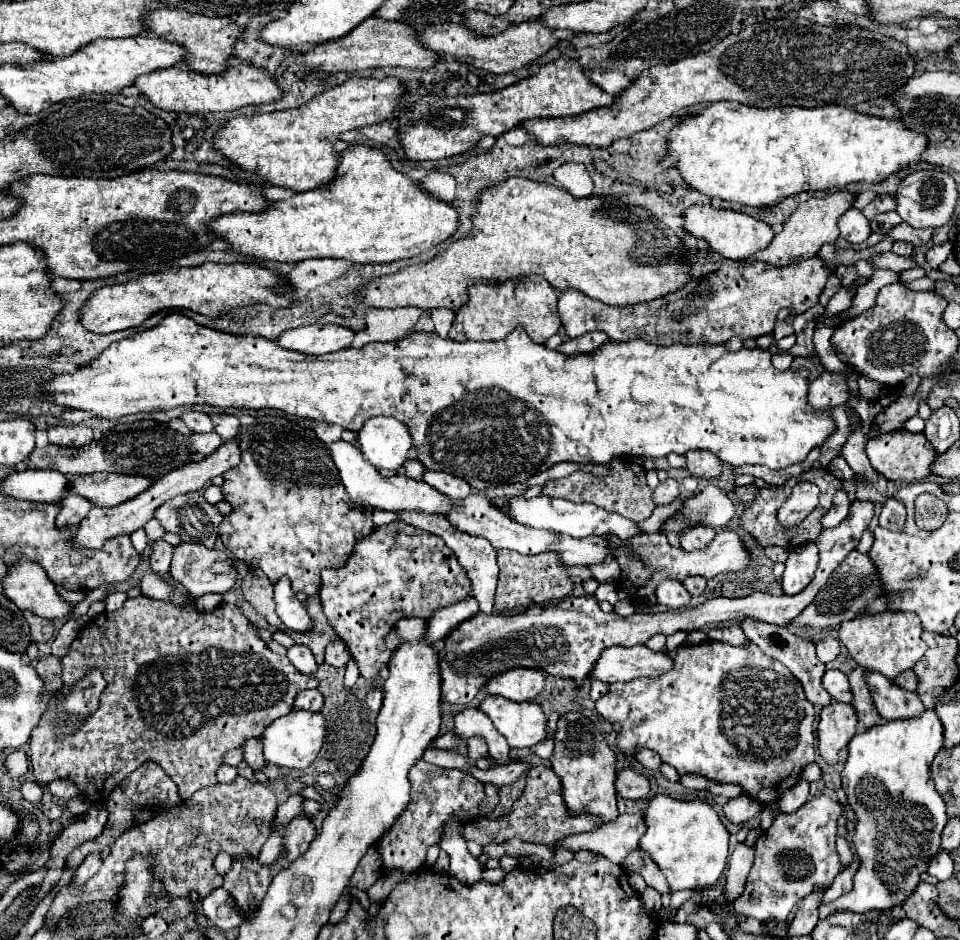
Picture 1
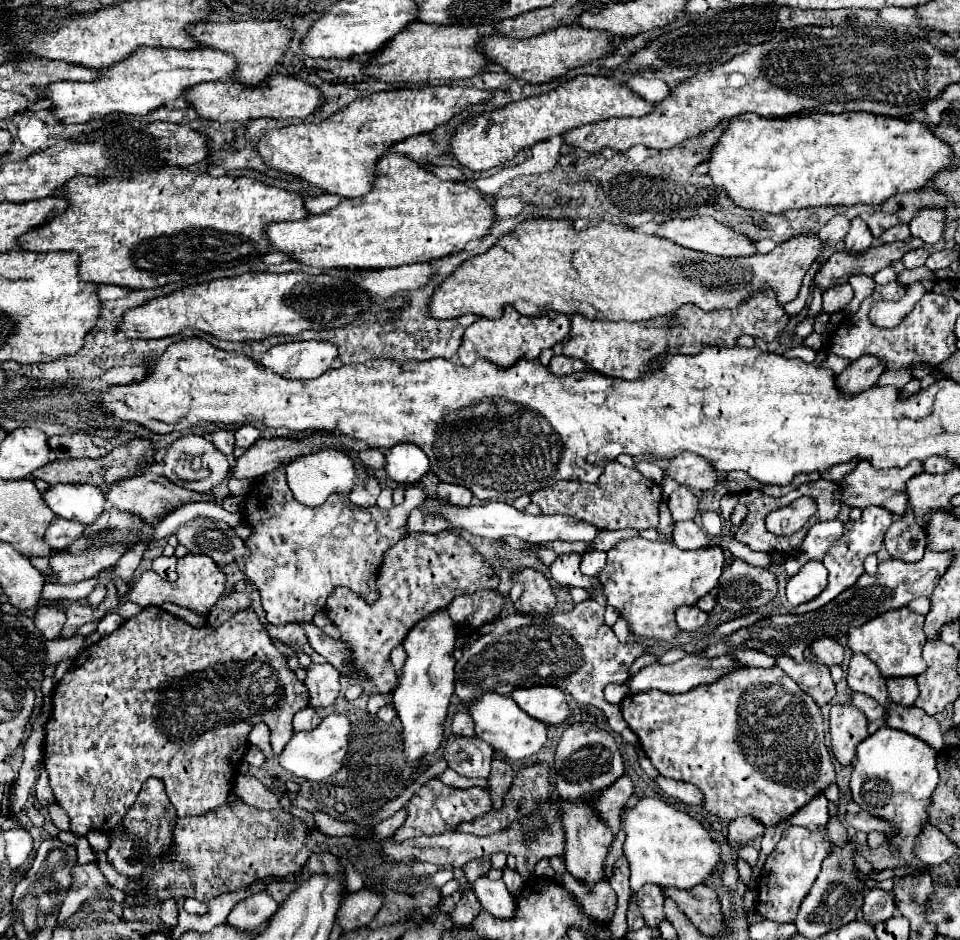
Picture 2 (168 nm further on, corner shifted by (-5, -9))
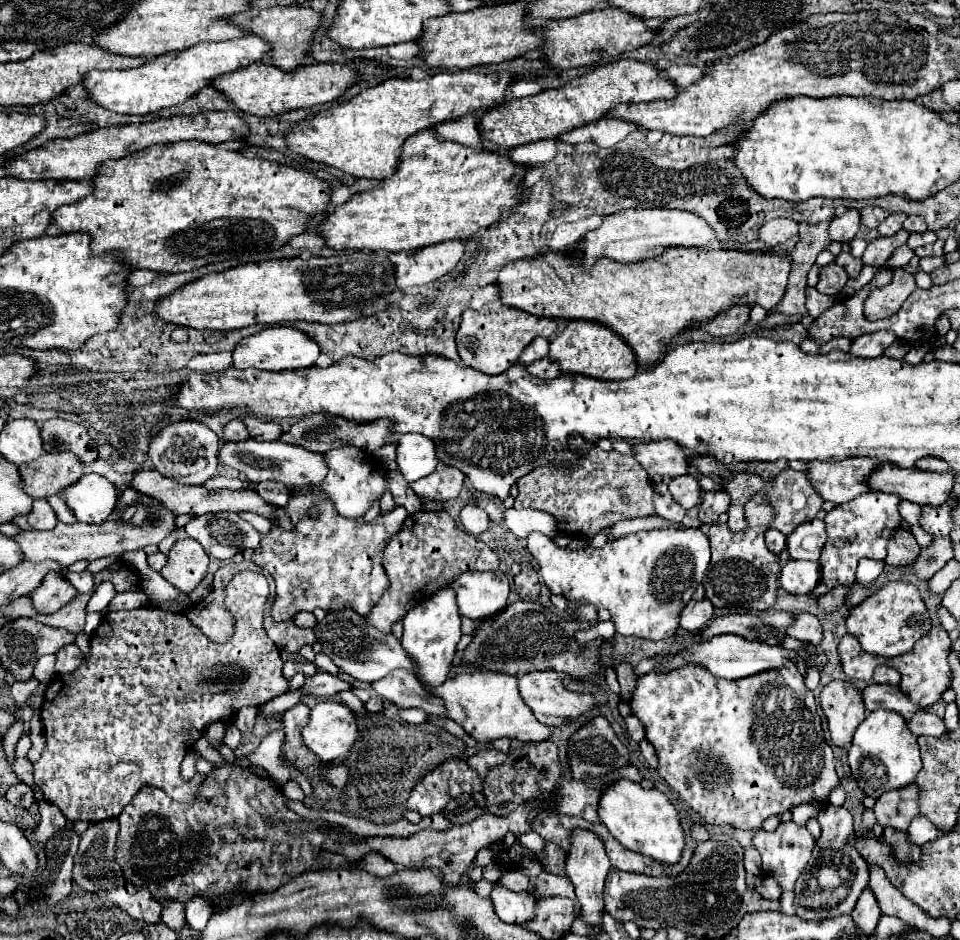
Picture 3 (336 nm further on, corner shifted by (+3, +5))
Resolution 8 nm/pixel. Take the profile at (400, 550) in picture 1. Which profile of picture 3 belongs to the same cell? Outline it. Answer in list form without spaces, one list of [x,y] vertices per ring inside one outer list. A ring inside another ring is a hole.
[[[419,510],[407,516],[405,526],[385,546],[383,568],[387,572],[389,586],[383,598],[379,598],[379,602],[371,608],[369,614],[363,616],[363,620],[375,626],[377,630],[391,632],[391,626],[399,622],[413,606],[423,602],[427,596],[435,594],[439,588],[449,586],[461,572],[497,570],[499,558],[485,542],[461,530],[445,510],[439,512]]]

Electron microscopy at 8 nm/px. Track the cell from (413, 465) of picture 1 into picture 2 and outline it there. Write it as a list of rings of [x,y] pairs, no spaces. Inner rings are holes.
[[[279,468],[279,470],[275,470],[275,472],[269,472],[269,474],[267,474],[267,482],[265,482],[265,480],[263,480],[263,482],[257,482],[257,484],[251,488],[251,492],[245,496],[245,512],[243,512],[243,514],[245,514],[247,524],[255,530],[255,534],[245,542],[247,548],[251,548],[251,556],[247,556],[245,562],[239,560],[239,568],[245,572],[245,576],[247,576],[247,578],[259,588],[259,592],[261,592],[261,600],[263,600],[263,608],[265,608],[265,612],[267,612],[269,624],[281,626],[281,624],[291,624],[291,622],[299,622],[299,624],[301,624],[301,622],[311,622],[313,616],[325,608],[325,602],[327,602],[329,594],[331,594],[337,586],[345,586],[345,588],[349,588],[349,590],[361,594],[369,604],[375,604],[377,598],[379,598],[379,596],[377,596],[377,574],[379,574],[379,566],[381,566],[381,562],[383,562],[383,554],[385,554],[395,542],[399,542],[401,538],[405,538],[405,534],[407,534],[407,530],[405,530],[407,518],[409,518],[409,514],[411,514],[413,508],[417,508],[419,504],[423,504],[425,498],[427,498],[427,494],[425,494],[423,488],[419,488],[419,486],[407,486],[407,488],[405,488],[405,502],[403,502],[401,506],[393,506],[393,508],[389,508],[389,510],[381,510],[381,508],[377,508],[377,506],[359,508],[359,506],[351,504],[349,496],[339,496],[339,494],[327,498],[327,502],[321,504],[319,508],[309,508],[309,506],[299,504],[299,502],[291,496],[291,490],[287,488],[287,480],[285,480],[285,476],[283,476],[283,468]]]

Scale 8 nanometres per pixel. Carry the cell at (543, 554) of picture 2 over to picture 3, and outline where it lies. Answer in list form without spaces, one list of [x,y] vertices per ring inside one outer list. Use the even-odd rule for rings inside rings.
[[[687,528],[687,530],[649,530],[649,532],[635,532],[621,536],[617,540],[609,540],[601,548],[587,546],[585,550],[563,550],[555,544],[553,539],[539,533],[532,532],[527,537],[527,549],[537,566],[539,574],[543,576],[545,584],[551,594],[565,594],[569,600],[569,610],[577,606],[577,602],[591,602],[597,608],[607,608],[611,612],[611,620],[615,630],[623,636],[639,636],[647,640],[663,640],[671,638],[679,628],[679,612],[691,600],[691,594],[701,584],[703,574],[709,566],[709,538],[701,532],[701,528]]]

